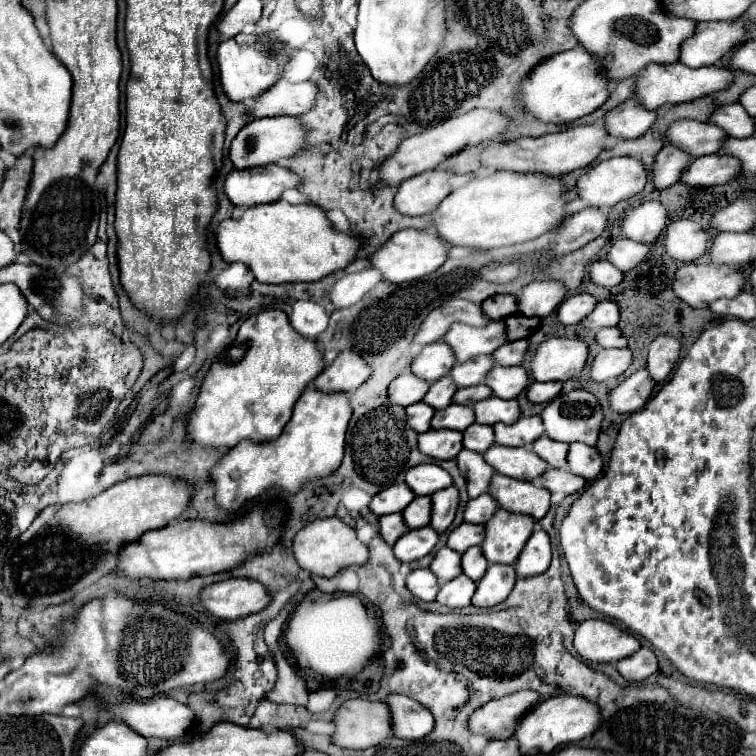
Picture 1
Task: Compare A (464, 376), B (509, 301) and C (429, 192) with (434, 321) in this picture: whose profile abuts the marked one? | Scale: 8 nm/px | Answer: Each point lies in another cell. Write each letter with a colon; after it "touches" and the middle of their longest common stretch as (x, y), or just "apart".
A: apart
B: touches (484, 313)
C: apart

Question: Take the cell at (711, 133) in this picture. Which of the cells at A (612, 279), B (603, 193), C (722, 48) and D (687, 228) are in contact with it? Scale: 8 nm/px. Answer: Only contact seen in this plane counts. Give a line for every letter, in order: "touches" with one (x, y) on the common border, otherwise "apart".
A: apart
B: apart
C: apart
D: apart

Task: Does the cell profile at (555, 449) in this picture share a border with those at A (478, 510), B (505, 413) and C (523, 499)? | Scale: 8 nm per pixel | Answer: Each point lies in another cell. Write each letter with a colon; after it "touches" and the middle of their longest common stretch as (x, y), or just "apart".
A: apart
B: apart
C: apart

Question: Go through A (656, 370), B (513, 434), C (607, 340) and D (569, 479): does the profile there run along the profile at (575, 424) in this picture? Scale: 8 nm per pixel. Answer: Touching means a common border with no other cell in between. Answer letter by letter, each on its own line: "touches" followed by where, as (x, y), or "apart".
A: apart
B: touches (543, 424)
C: apart
D: apart

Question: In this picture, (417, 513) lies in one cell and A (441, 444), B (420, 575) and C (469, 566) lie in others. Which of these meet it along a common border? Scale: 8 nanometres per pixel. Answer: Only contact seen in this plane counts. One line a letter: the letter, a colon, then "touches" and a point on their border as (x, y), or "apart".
A: apart
B: apart
C: apart

